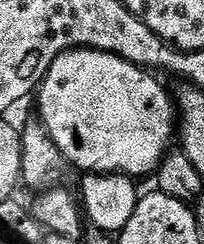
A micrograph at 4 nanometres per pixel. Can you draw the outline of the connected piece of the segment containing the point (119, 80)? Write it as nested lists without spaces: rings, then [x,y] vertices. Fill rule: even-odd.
[[[74,48],[71,52],[64,52],[59,58],[55,58],[55,62],[49,68],[49,72],[41,81],[39,95],[36,97],[37,104],[41,107],[39,119],[45,125],[47,131],[50,132],[51,138],[55,142],[55,146],[59,148],[70,165],[73,164],[85,174],[116,174],[118,176],[132,176],[140,178],[140,176],[152,177],[157,171],[157,167],[161,165],[161,161],[165,159],[170,151],[171,145],[175,140],[175,100],[159,81],[158,77],[152,71],[144,68],[136,68],[131,62],[127,62],[123,58],[119,58],[110,52],[97,52],[94,48]]]

